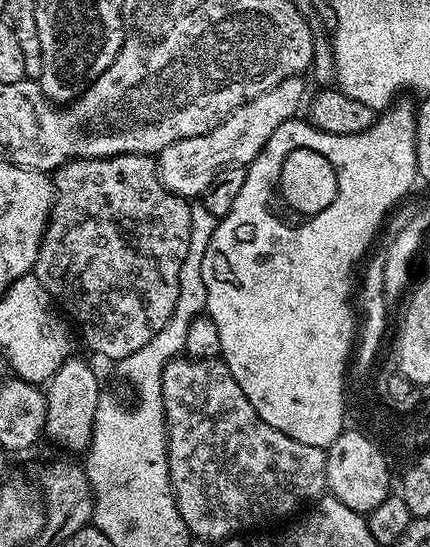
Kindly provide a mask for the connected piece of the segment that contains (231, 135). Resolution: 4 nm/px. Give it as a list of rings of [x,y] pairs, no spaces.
[[[304,76],[283,79],[278,85],[271,87],[271,91],[263,91],[263,95],[255,95],[255,99],[243,103],[243,107],[239,107],[230,117],[223,119],[223,123],[219,123],[219,127],[212,129],[207,135],[195,135],[187,139],[179,139],[179,143],[171,143],[171,147],[167,147],[156,158],[157,174],[161,176],[165,187],[176,197],[197,199],[207,187],[207,183],[211,183],[211,179],[219,175],[219,171],[230,169],[233,165],[248,167],[259,155],[259,151],[263,151],[267,139],[271,139],[271,135],[275,135],[275,131],[279,131],[283,123],[292,121],[298,116],[297,108],[300,107],[301,100],[303,100],[302,105],[306,100],[305,80]]]

